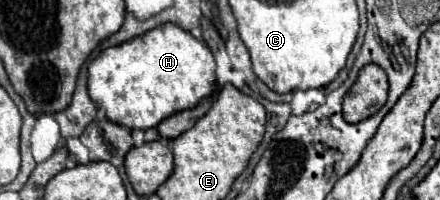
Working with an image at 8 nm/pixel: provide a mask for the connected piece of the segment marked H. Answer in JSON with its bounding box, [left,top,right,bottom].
[88,24,216,130]

